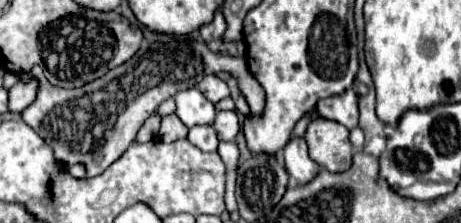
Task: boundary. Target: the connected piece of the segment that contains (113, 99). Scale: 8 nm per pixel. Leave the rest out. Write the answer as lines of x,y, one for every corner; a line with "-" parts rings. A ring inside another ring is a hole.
184,35
172,37
166,43
148,43
132,59
116,69
110,69
104,77
80,89
54,87
40,75
38,97
20,115
24,123
28,123
54,149
58,163
84,163
88,169
88,177
92,177
100,175
104,167
114,163
128,149
128,145
136,139
142,123
158,109
164,99
174,97
182,89
198,85
202,77
220,71
228,71
238,77
240,93
246,97
252,113
260,113
264,109
264,89
260,87
260,83
256,83
256,79
252,79
244,57
232,57
220,51
214,53
202,39
192,39
190,35
-
82,97
86,97
84,109
92,115
78,115
78,99

